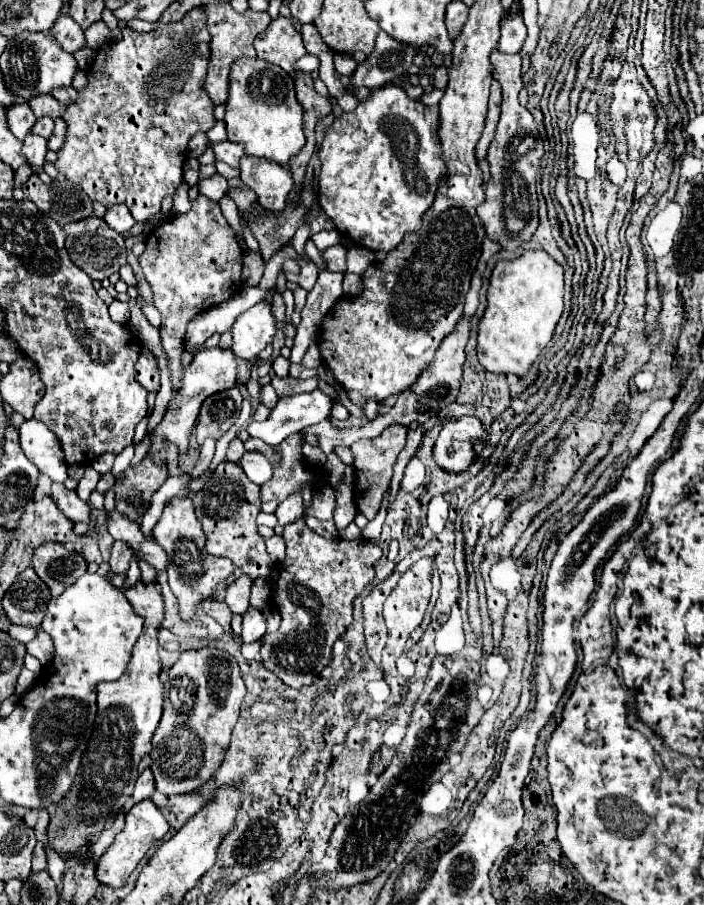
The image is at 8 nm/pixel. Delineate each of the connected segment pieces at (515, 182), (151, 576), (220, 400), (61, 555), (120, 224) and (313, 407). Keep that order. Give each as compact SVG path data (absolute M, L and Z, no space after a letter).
M495 48L489 60L491 60L491 76L501 84L503 102L501 102L501 118L497 122L495 138L485 156L491 168L491 178L485 186L485 202L477 208L477 214L481 216L485 232L491 240L497 240L507 250L517 250L523 242L531 238L531 234L539 226L535 182L545 142L539 138L531 112L519 104L519 92L523 88L519 74L521 56L501 54Z
M139 560L139 568L141 568L141 582L143 584L151 584L157 578L157 570L149 562Z
M229 388L209 396L197 416L195 438L201 446L207 438L219 440L239 418L241 412L241 392L239 388Z
M45 542L35 548L33 570L51 588L51 594L59 596L69 584L85 574L87 562L79 552L67 550L59 542Z
M111 206L111 208L107 208L103 220L105 220L115 232L119 232L119 234L127 232L127 230L135 224L129 208L125 208L125 206Z
M317 388L307 394L279 398L269 418L265 422L253 420L247 426L247 432L251 438L259 438L265 444L277 446L287 436L325 420L329 414L331 414L331 398Z

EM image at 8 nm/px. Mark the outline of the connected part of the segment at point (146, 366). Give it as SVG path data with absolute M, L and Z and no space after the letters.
M143 352L135 364L135 380L145 388L145 390L159 390L159 374L155 368L155 358L151 352Z

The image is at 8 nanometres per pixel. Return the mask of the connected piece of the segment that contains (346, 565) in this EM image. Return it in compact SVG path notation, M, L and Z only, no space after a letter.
M297 520L293 524L285 526L283 540L287 546L285 560L277 562L269 576L271 584L271 602L275 600L275 608L281 614L281 626L273 634L261 636L261 664L277 674L287 686L291 688L303 688L313 684L313 680L321 674L321 670L331 662L331 646L335 640L347 630L347 626L353 622L353 600L355 596L373 580L375 576L375 562L383 556L381 548L365 538L357 540L327 540L319 536L317 532L309 530L303 520Z

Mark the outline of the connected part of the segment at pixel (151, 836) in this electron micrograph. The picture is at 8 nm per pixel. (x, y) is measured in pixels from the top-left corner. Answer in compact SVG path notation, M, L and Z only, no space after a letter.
M143 800L143 802L135 804L125 814L125 828L121 830L121 834L115 836L115 842L109 846L109 850L97 862L97 872L95 872L97 880L101 884L109 886L109 888L121 888L121 886L125 886L127 878L137 868L137 864L141 862L141 858L147 854L147 850L167 834L167 830L169 830L167 826L169 824L161 816L161 810L151 800Z

